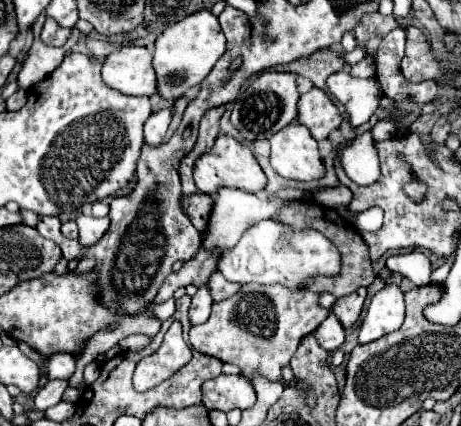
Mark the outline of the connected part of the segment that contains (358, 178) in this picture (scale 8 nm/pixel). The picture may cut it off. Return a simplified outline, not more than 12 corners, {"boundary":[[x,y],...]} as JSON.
{"boundary":[[365,132],[339,150],[357,184],[379,178],[375,140]]}

